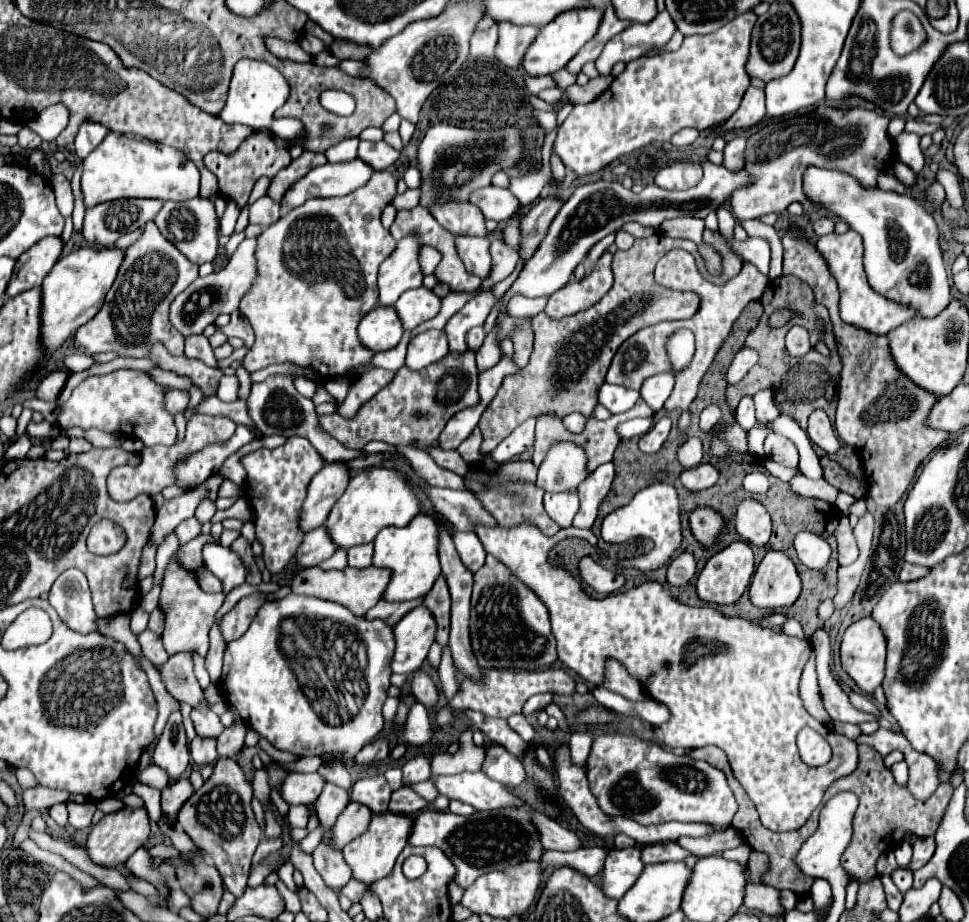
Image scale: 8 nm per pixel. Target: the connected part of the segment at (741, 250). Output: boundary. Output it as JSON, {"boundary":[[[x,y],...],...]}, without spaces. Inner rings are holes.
{"boundary":[[[723,237],[723,239],[725,239],[727,245],[731,247],[731,251],[737,253],[741,259],[745,259],[745,261],[757,265],[757,269],[759,269],[763,275],[769,273],[769,261],[771,261],[771,255],[769,255],[769,243],[767,243],[767,241],[763,241],[763,239],[745,239],[745,241],[737,241],[737,239],[727,239],[727,237]]]}

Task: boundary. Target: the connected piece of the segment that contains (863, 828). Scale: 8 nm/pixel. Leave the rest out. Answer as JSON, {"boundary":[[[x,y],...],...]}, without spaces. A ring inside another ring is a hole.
{"boundary":[[[859,745],[859,769],[851,777],[851,791],[859,797],[859,809],[853,819],[853,839],[847,845],[841,865],[853,877],[861,881],[869,881],[877,871],[877,857],[893,851],[899,843],[899,837],[905,833],[913,833],[917,837],[933,835],[943,819],[943,813],[949,805],[953,789],[949,783],[941,783],[939,789],[927,801],[917,801],[907,787],[899,787],[889,769],[883,765],[883,757],[869,745]]]}

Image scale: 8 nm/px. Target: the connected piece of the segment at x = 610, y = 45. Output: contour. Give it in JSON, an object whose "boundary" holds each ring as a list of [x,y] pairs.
{"boundary":[[[667,11],[657,13],[657,17],[649,23],[631,23],[631,27],[627,27],[623,33],[607,41],[607,47],[595,61],[597,71],[601,75],[609,75],[611,67],[617,61],[629,63],[651,49],[663,47],[673,37],[675,31],[677,27]]]}

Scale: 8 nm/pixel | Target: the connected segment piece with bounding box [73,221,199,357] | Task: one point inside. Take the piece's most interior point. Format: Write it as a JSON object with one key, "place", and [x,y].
{"place":[136,311]}

